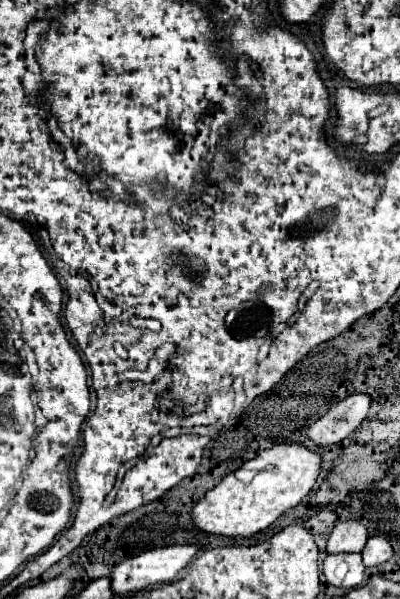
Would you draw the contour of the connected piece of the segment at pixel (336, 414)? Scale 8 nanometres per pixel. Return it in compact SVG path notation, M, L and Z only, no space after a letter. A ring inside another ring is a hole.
M354 393L338 401L308 429L310 441L314 441L316 447L340 443L368 417L370 405L372 397L366 393Z

